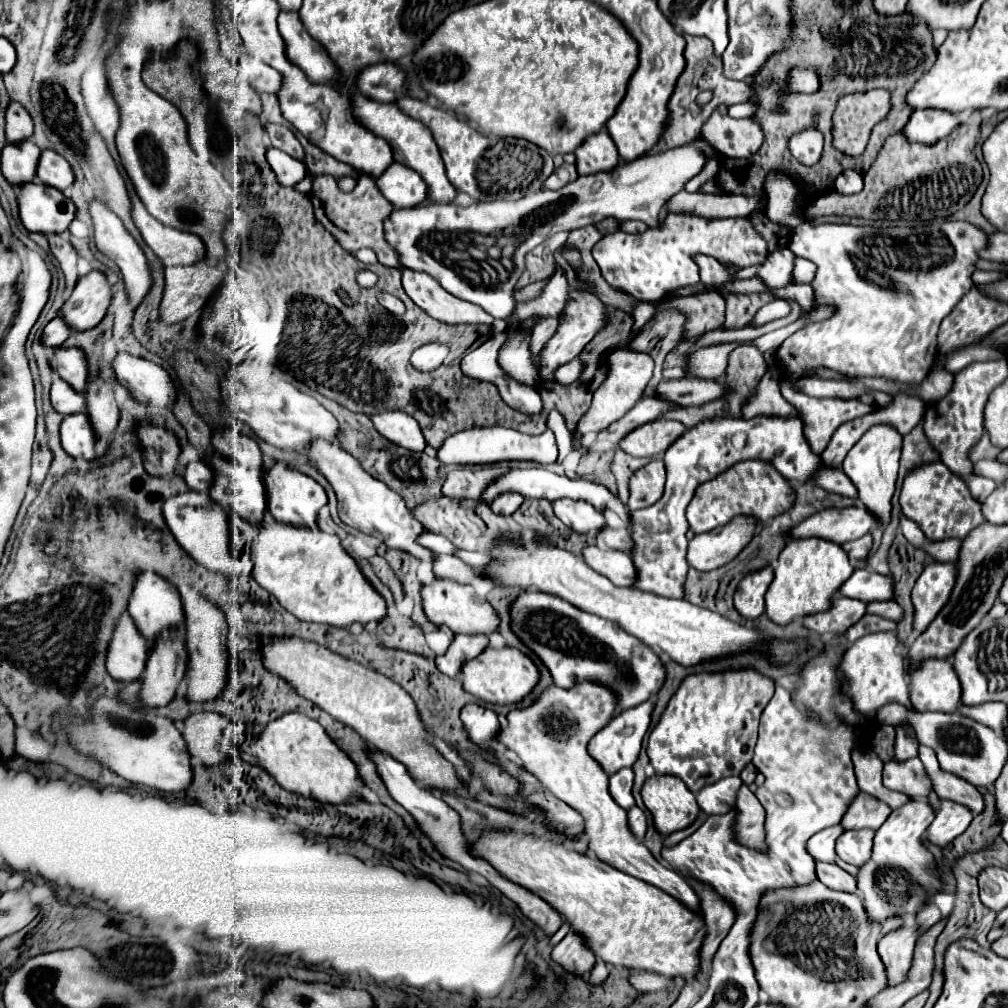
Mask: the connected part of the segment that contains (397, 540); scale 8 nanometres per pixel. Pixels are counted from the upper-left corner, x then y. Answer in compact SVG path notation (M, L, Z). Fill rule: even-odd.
M324 440L312 444L310 460L332 484L332 488L338 496L338 514L344 524L348 524L364 534L376 536L376 538L384 540L386 546L408 552L418 560L426 560L430 564L434 562L434 552L430 548L418 544L420 534L428 532L428 528L416 520L416 516L408 510L404 498L398 492L394 492L384 482L380 482L380 480L372 478L368 472L364 472L360 468L358 460L354 456L350 456L346 450L334 446L334 444L328 444Z

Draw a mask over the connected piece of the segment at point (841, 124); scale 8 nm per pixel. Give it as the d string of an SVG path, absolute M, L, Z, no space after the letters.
M868 90L860 94L848 94L838 100L834 116L832 116L832 136L834 136L834 146L848 154L848 156L860 156L866 148L868 136L872 126L882 120L890 110L890 94L886 90Z

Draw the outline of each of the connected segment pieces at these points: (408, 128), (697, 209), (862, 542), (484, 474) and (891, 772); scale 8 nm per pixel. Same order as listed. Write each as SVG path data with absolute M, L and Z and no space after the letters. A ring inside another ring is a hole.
M350 90L348 92L352 104L354 104L354 112L356 112L356 118L366 126L370 128L374 134L382 136L388 140L388 144L392 146L392 152L394 152L394 160L400 162L400 164L406 164L408 168L416 170L424 182L428 182L428 196L430 200L434 202L454 202L456 198L456 190L454 186L448 182L446 178L446 172L444 172L444 162L440 158L440 152L438 152L438 146L436 142L432 140L432 134L426 132L424 126L420 126L418 120L414 118L408 118L406 114L402 114L394 104L380 104L380 102L374 102L374 100L368 100L364 98L362 94Z
M678 192L674 194L666 204L664 210L672 214L692 214L706 220L722 220L722 218L746 218L748 212L765 210L768 198L764 196L762 202L756 198L746 196L734 196L734 194L690 194L690 192Z
M864 534L862 538L858 538L854 542L844 542L842 544L842 548L850 556L850 560L858 560L858 558L864 560L868 556L868 552L870 552L870 546L872 546L872 536L870 534Z
M474 468L474 470L454 470L446 476L446 482L442 486L442 494L452 500L466 500L466 498L478 498L480 492L484 492L486 484L492 482L492 478L502 476L508 472L508 468Z
M910 758L906 762L888 760L884 764L884 786L910 798L928 798L932 792L932 780L920 758Z

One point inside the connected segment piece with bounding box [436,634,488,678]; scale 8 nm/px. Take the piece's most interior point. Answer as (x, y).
(464, 648)

